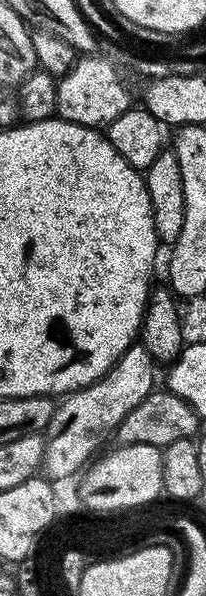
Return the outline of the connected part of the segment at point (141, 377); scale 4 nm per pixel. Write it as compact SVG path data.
M135 344L122 353L120 360L116 360L113 368L100 376L100 380L65 395L55 405L52 420L44 431L46 447L42 470L45 477L57 480L70 478L74 473L77 475L107 445L105 442L117 435L118 425L124 416L128 416L128 412L132 412L132 408L136 408L144 396L156 389L157 382L154 381L158 378L158 370L160 366L154 361L152 352L141 344Z

